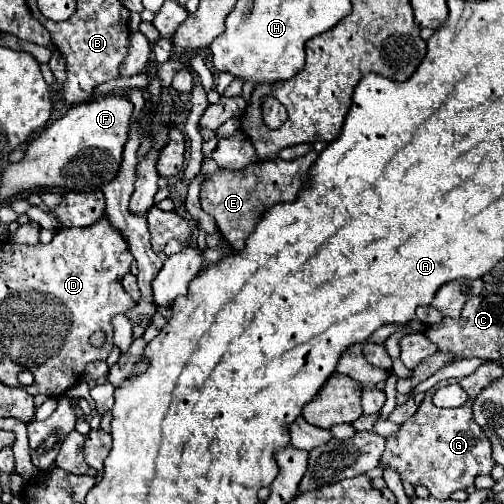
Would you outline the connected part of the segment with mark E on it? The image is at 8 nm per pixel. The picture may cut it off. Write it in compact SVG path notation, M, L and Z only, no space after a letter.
M309 152L291 162L275 158L267 162L253 162L245 170L217 170L201 186L201 206L207 214L215 218L217 228L229 242L229 246L235 252L241 252L245 240L253 234L255 226L271 206L281 202L293 202L297 200L297 194L307 188L309 170L315 164L317 156L317 152Z

